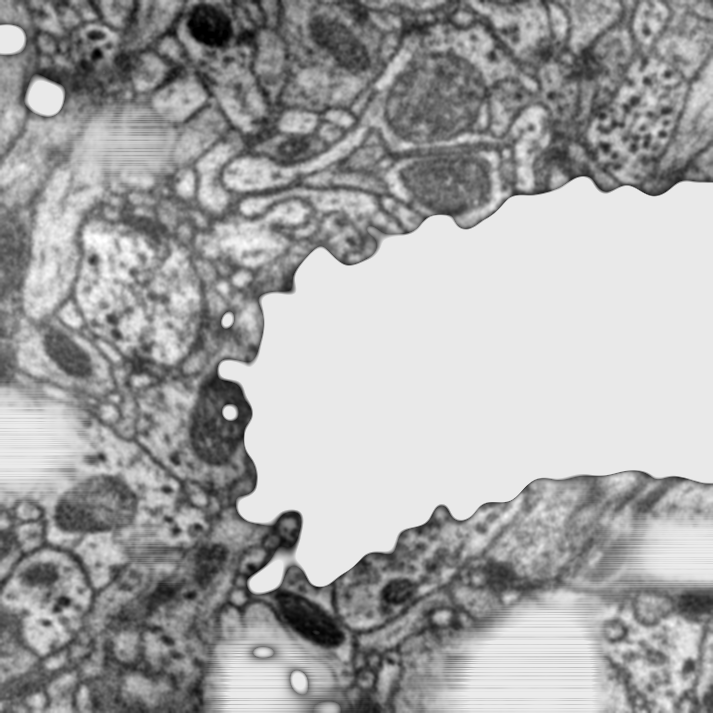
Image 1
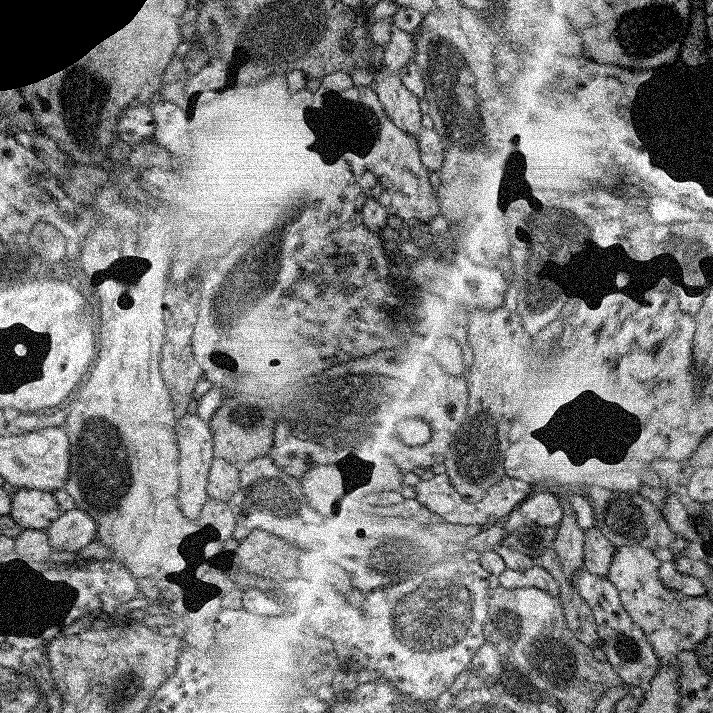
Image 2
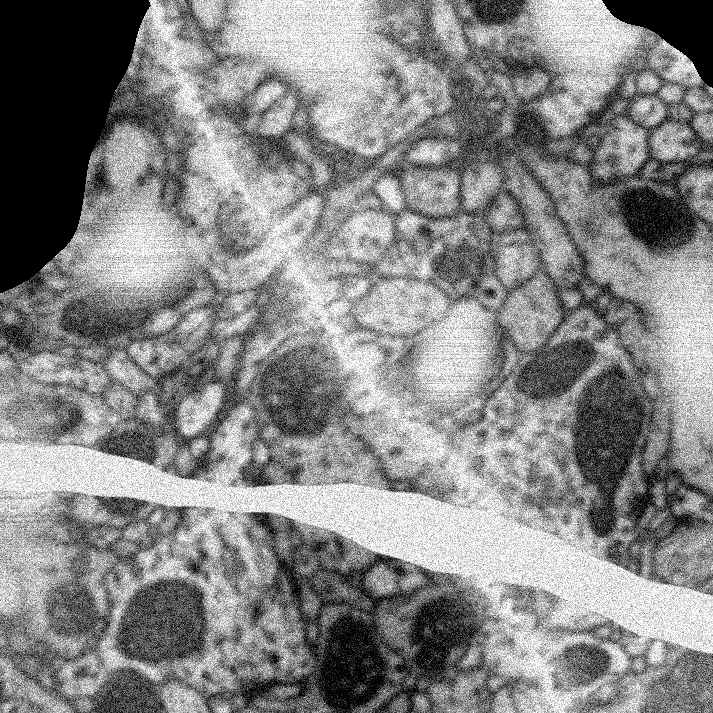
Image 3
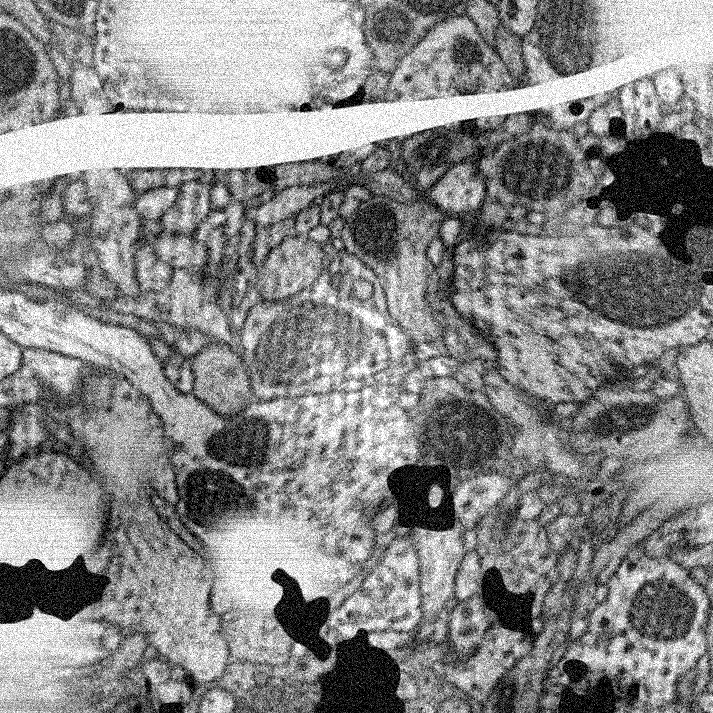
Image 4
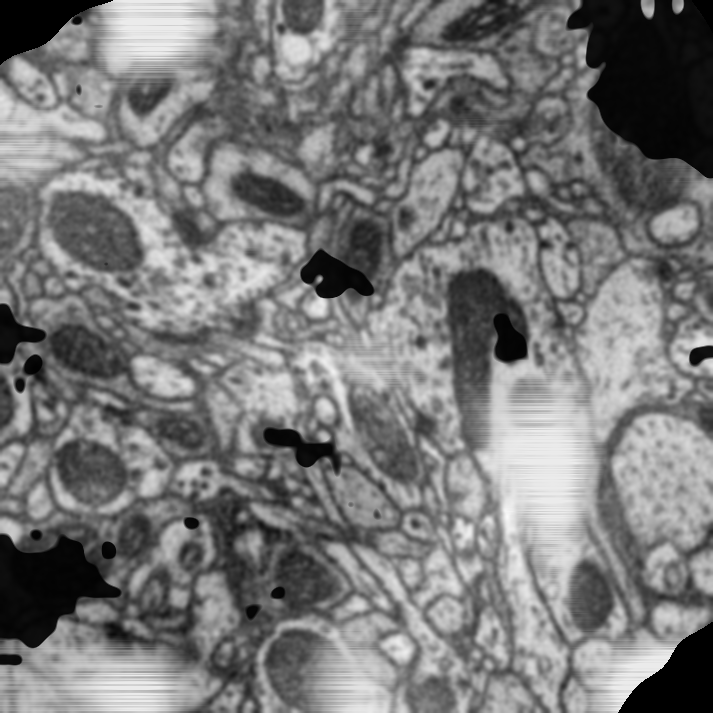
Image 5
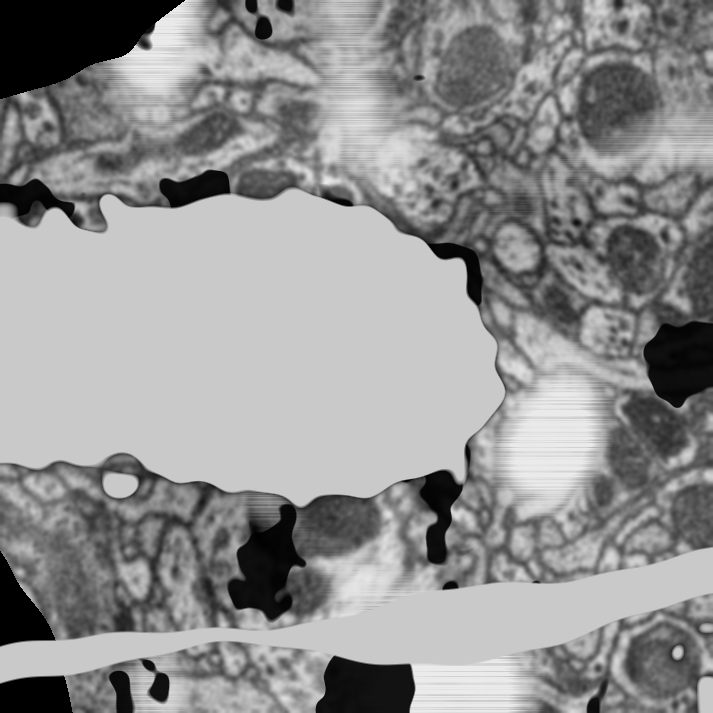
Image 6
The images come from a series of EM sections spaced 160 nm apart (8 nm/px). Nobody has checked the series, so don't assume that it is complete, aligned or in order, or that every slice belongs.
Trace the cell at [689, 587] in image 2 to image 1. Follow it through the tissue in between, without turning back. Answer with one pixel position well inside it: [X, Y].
[148, 71]

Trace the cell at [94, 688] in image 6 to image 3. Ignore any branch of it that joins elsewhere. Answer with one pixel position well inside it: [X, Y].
[694, 711]

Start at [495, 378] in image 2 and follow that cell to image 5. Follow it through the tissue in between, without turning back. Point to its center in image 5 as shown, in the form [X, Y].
[270, 397]

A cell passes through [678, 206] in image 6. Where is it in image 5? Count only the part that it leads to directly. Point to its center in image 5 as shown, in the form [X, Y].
[39, 455]

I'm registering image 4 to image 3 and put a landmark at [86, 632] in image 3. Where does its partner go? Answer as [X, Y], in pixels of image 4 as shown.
[709, 242]

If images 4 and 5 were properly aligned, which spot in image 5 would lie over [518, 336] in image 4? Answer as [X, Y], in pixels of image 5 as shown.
[238, 278]

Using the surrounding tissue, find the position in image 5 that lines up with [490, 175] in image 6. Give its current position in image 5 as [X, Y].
[81, 305]

